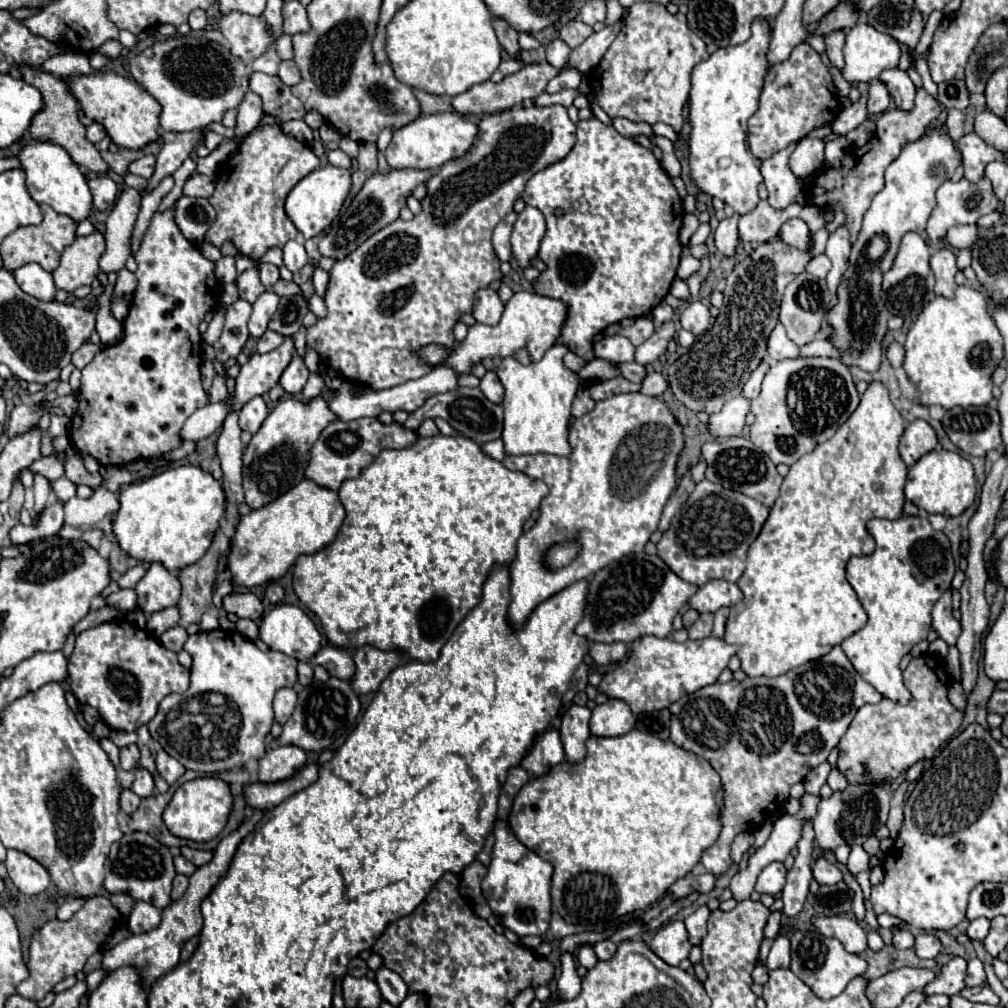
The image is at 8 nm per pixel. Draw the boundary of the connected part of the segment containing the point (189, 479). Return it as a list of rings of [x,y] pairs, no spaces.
[[[196,465],[164,469],[146,481],[126,485],[120,491],[120,511],[114,517],[114,533],[120,547],[140,561],[160,561],[168,571],[180,571],[198,561],[226,513],[226,493],[218,479]]]

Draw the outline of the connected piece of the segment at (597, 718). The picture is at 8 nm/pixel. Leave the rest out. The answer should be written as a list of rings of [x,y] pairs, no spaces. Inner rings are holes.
[[[608,699],[602,705],[592,709],[590,733],[596,737],[618,737],[632,731],[636,725],[636,717],[630,707],[622,699]]]

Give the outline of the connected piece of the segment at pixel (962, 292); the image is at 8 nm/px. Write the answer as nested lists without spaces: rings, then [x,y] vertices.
[[[962,285],[956,289],[956,295],[952,299],[936,297],[930,301],[918,319],[912,323],[906,343],[904,343],[904,371],[908,379],[918,387],[920,397],[918,401],[922,405],[940,405],[944,409],[952,409],[956,405],[970,407],[970,405],[986,405],[992,399],[992,373],[998,367],[998,363],[1004,357],[1004,345],[1002,335],[990,317],[986,309],[986,297],[978,293],[976,289],[970,289],[968,285]]]

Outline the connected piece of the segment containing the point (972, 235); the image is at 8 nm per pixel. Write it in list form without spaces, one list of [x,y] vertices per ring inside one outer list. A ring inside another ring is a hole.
[[[956,225],[948,231],[946,241],[956,249],[970,249],[978,239],[978,225]]]

